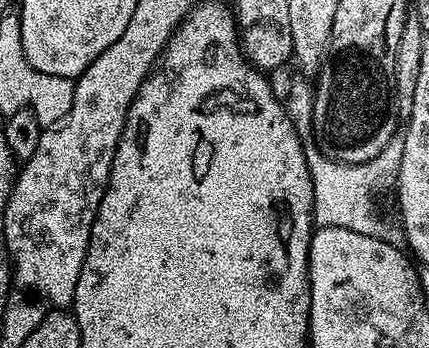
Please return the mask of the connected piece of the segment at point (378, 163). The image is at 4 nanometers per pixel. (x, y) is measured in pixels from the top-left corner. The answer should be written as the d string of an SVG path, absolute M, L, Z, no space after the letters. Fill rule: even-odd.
M400 135L392 136L385 140L384 145L374 155L374 159L366 163L335 161L320 151L319 144L305 144L304 154L306 163L310 167L310 179L314 187L312 215L317 226L346 227L350 231L358 231L362 235L371 237L382 237L393 243L401 240L401 230L392 229L391 223L384 221L383 215L376 210L376 196L387 185L389 188L395 182L402 163L404 138Z

